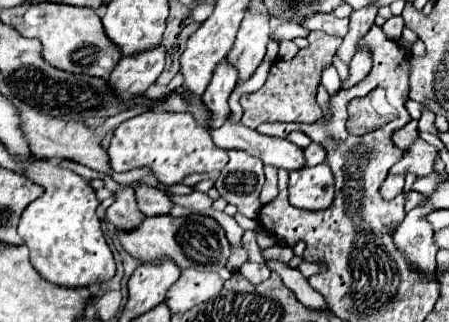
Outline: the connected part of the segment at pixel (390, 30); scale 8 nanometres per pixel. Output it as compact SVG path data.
M392 16L392 18L386 20L386 24L382 26L382 30L384 30L384 34L386 34L388 40L400 40L402 28L404 28L402 16Z

